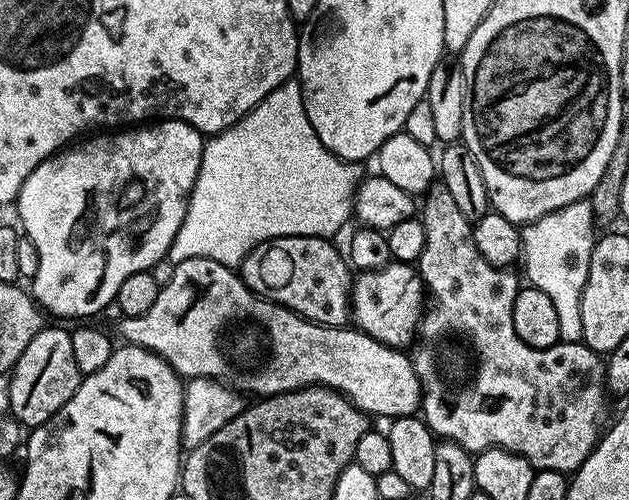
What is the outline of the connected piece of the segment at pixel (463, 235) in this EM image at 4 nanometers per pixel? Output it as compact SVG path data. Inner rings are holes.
M433 183L427 193L423 194L422 220L426 231L426 247L422 251L418 262L418 272L420 278L424 280L424 288L431 304L425 308L424 316L420 318L418 340L415 342L410 356L414 371L420 380L420 391L422 394L420 409L422 410L423 419L428 425L428 430L437 438L458 443L468 453L473 455L495 447L522 455L532 464L533 469L537 471L545 469L546 471L558 471L565 475L575 473L580 468L580 464L592 454L592 448L602 436L600 420L604 417L606 365L602 360L601 354L594 352L593 349L589 349L583 343L557 343L551 345L549 349L535 349L526 343L522 343L522 339L518 339L518 331L514 331L514 299L516 295L512 291L521 288L521 278L519 276L516 278L512 274L513 270L511 268L499 269L490 263L486 263L486 259L482 259L482 255L478 255L478 247L474 247L474 239L472 238L473 222L468 221L466 215L462 215L462 211L458 211L454 198L450 196L450 191L443 183Z

